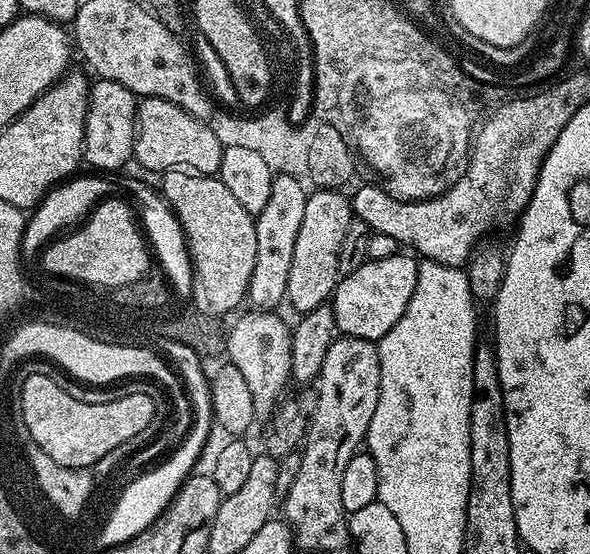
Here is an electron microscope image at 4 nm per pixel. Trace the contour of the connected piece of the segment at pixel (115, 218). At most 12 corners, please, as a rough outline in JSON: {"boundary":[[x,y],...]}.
{"boundary":[[103,199],[44,252],[52,271],[128,282],[150,246],[133,207]]}

